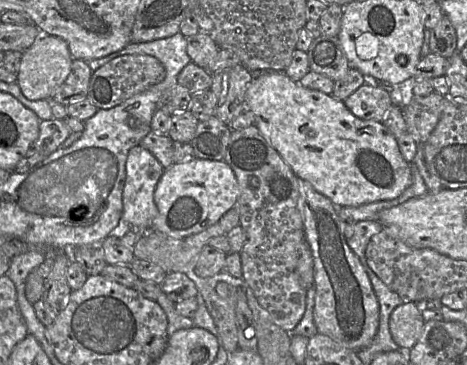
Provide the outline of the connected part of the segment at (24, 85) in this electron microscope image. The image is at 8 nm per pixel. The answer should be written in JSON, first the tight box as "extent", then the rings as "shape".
{"extent":[17,36,73,101],"shape":[[[47,36],[35,40],[33,45],[23,52],[17,72],[17,84],[23,95],[32,101],[52,99],[69,76],[73,60],[67,43],[60,37]]]}

